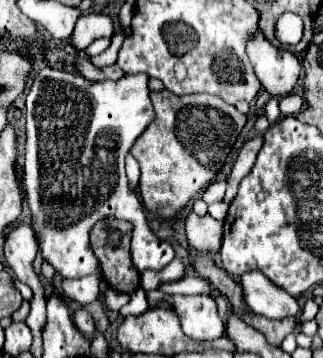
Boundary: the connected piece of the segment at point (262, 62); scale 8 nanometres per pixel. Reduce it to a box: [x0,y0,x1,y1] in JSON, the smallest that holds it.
[247,31,301,99]

